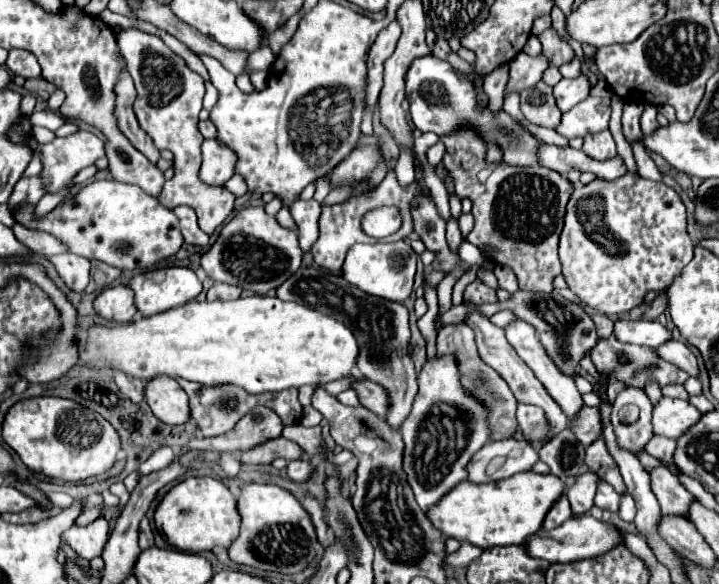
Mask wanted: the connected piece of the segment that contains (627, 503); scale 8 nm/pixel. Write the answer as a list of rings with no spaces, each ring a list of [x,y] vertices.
[[[622,497],[622,503],[620,503],[620,511],[618,511],[620,519],[626,521],[626,523],[632,523],[634,517],[636,517],[636,507],[634,507],[634,501],[632,497]]]

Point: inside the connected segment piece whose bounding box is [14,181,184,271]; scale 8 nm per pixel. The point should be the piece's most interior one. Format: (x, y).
(113, 222)

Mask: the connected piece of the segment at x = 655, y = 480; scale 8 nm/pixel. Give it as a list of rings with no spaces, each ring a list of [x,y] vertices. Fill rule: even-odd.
[[[664,465],[656,467],[652,473],[652,491],[658,497],[662,515],[676,515],[676,517],[688,517],[690,505],[698,501],[686,487],[678,481],[676,475],[672,475]]]

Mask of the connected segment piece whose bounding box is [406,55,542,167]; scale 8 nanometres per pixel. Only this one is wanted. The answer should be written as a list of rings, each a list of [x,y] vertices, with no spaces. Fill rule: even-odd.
[[[428,55],[412,61],[406,81],[406,99],[410,101],[410,115],[420,131],[434,131],[440,137],[452,135],[460,129],[474,129],[486,143],[496,143],[502,149],[502,161],[516,167],[538,165],[538,147],[542,145],[522,121],[508,115],[504,109],[494,113],[488,105],[480,105],[476,97],[474,79],[468,73],[452,69],[446,61]]]

